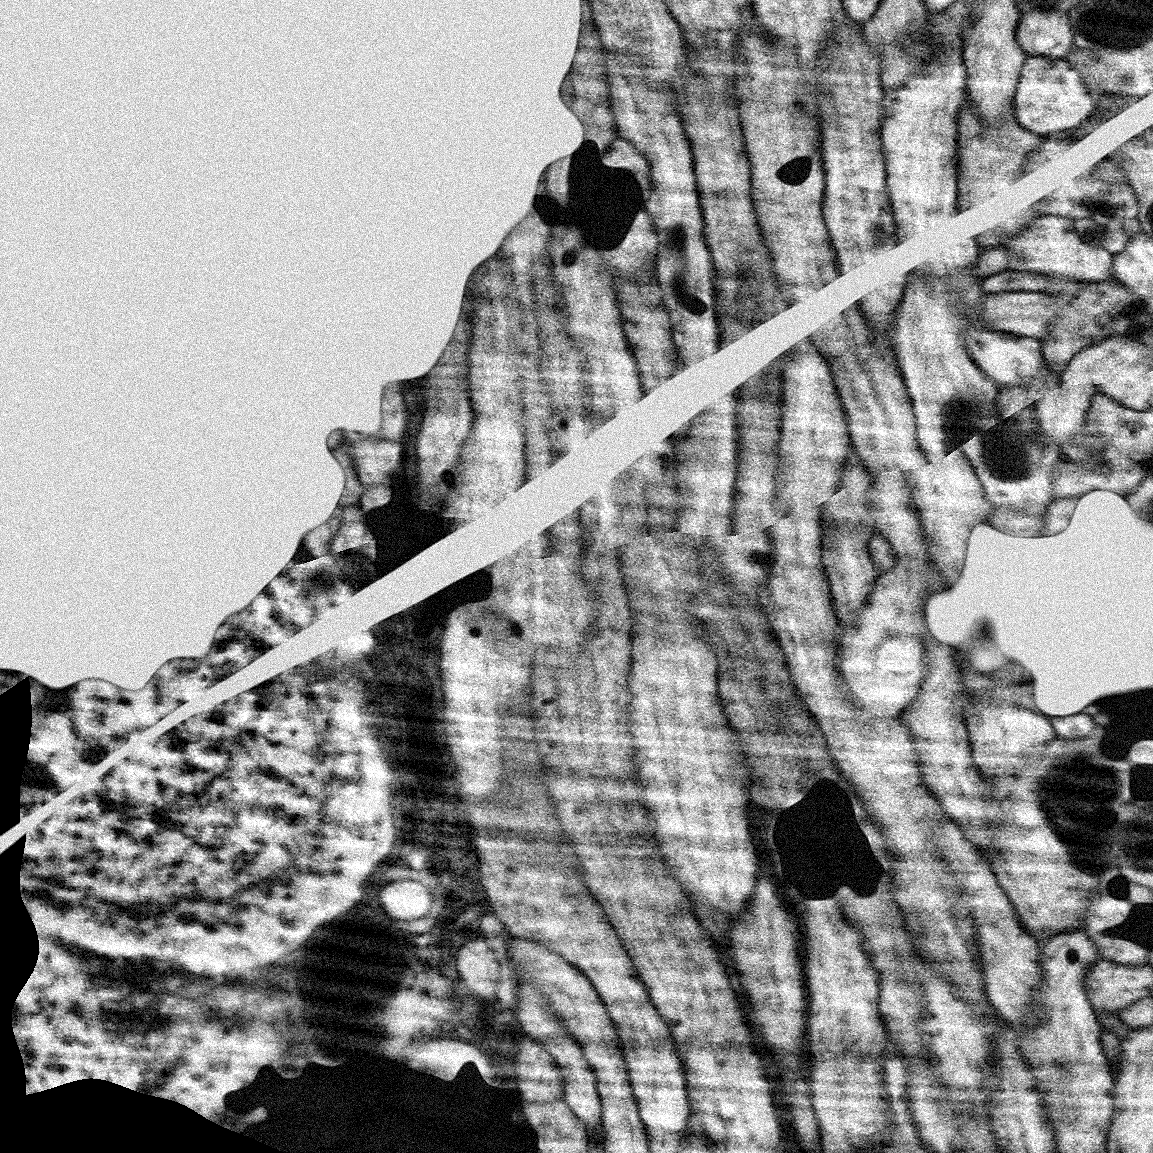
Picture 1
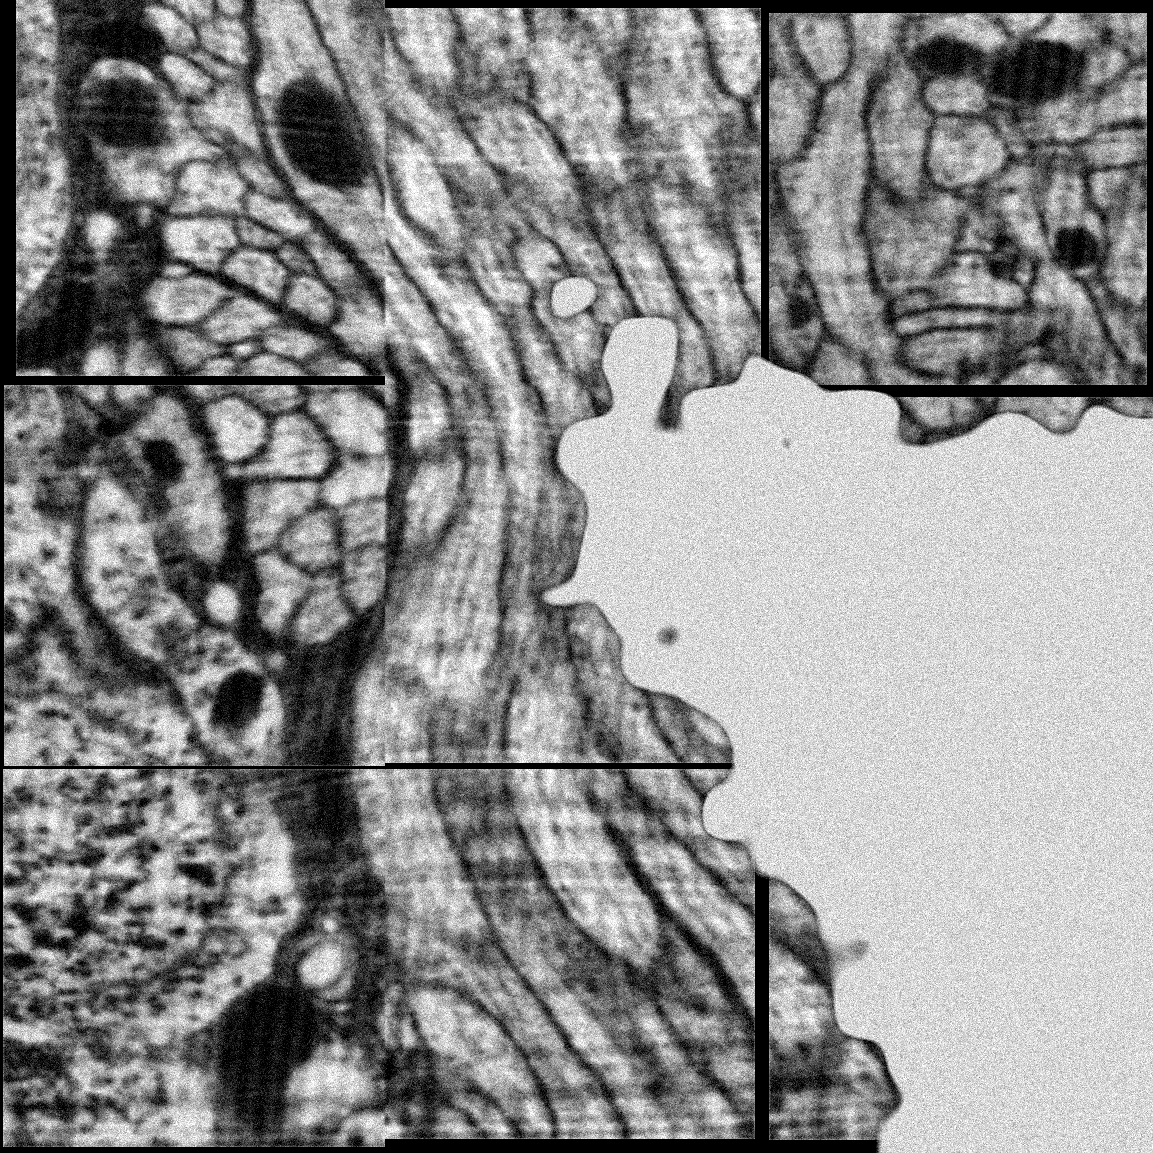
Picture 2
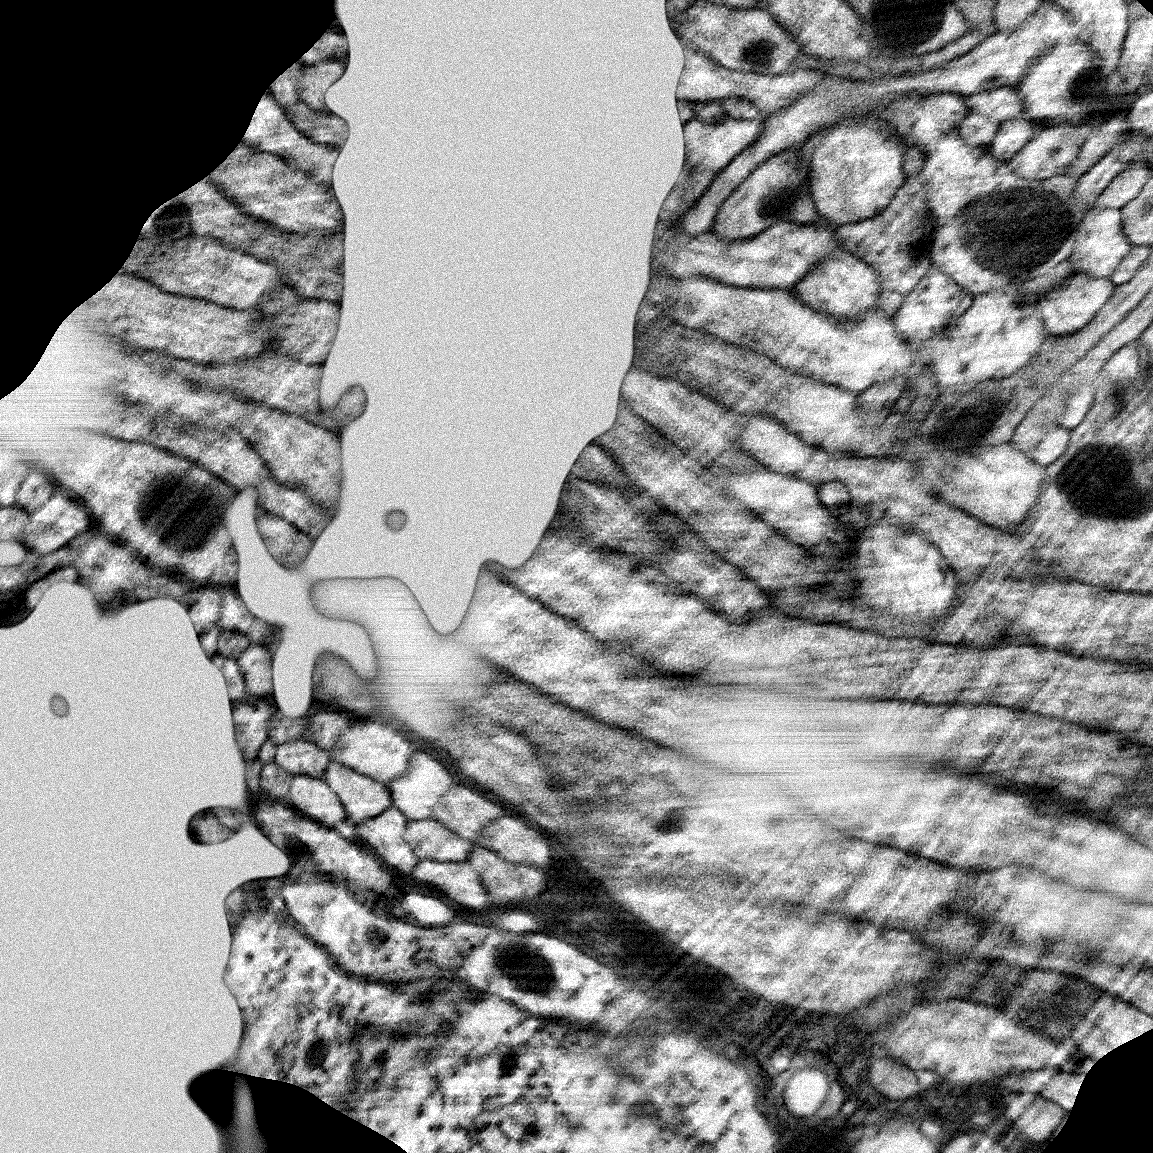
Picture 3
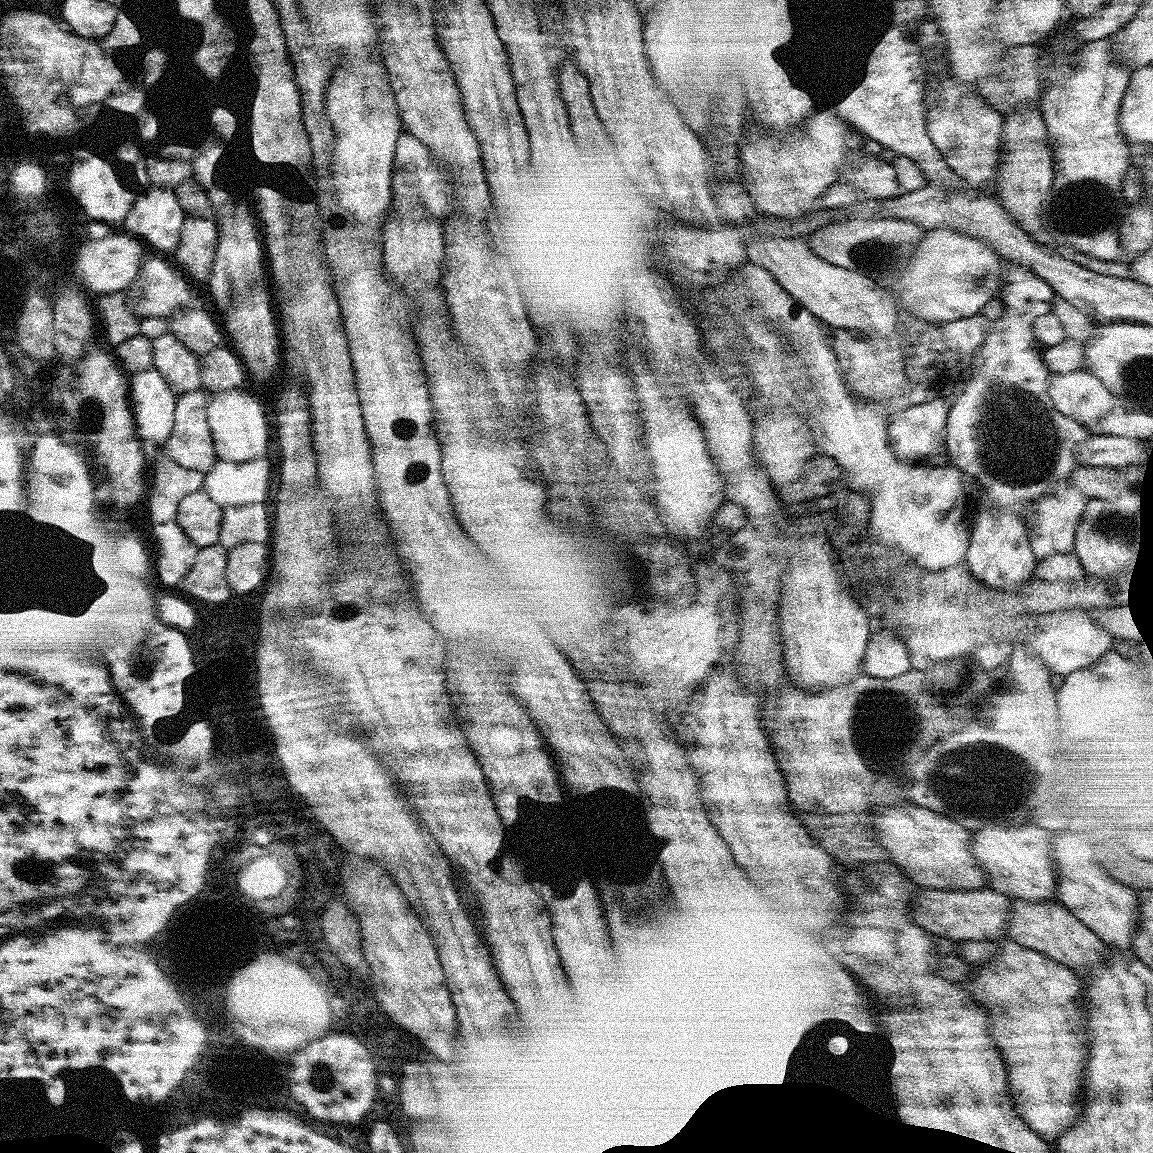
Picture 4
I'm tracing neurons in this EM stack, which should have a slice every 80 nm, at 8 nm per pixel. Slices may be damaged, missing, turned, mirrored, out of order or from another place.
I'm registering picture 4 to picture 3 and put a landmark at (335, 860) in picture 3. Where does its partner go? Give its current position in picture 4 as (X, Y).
(112, 463)

